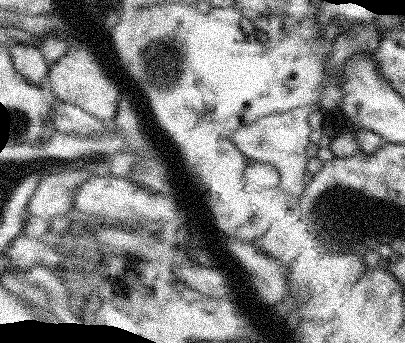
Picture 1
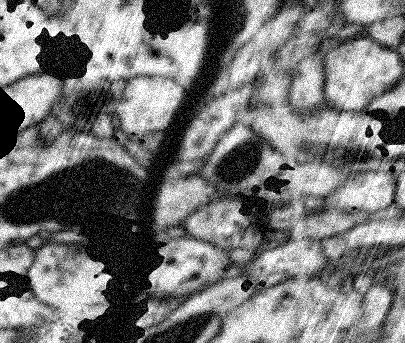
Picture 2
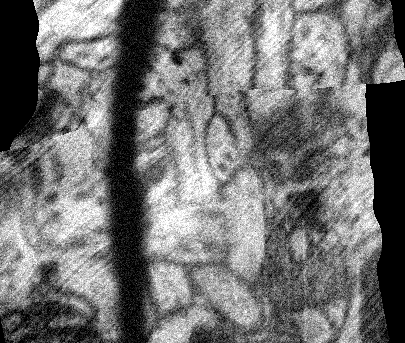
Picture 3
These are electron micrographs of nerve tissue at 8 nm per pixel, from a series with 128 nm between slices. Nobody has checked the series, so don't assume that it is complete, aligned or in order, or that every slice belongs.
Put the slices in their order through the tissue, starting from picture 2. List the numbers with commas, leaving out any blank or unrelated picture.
2, 1, 3

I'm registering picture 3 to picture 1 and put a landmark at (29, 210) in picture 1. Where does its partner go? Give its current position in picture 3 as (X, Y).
(268, 331)

